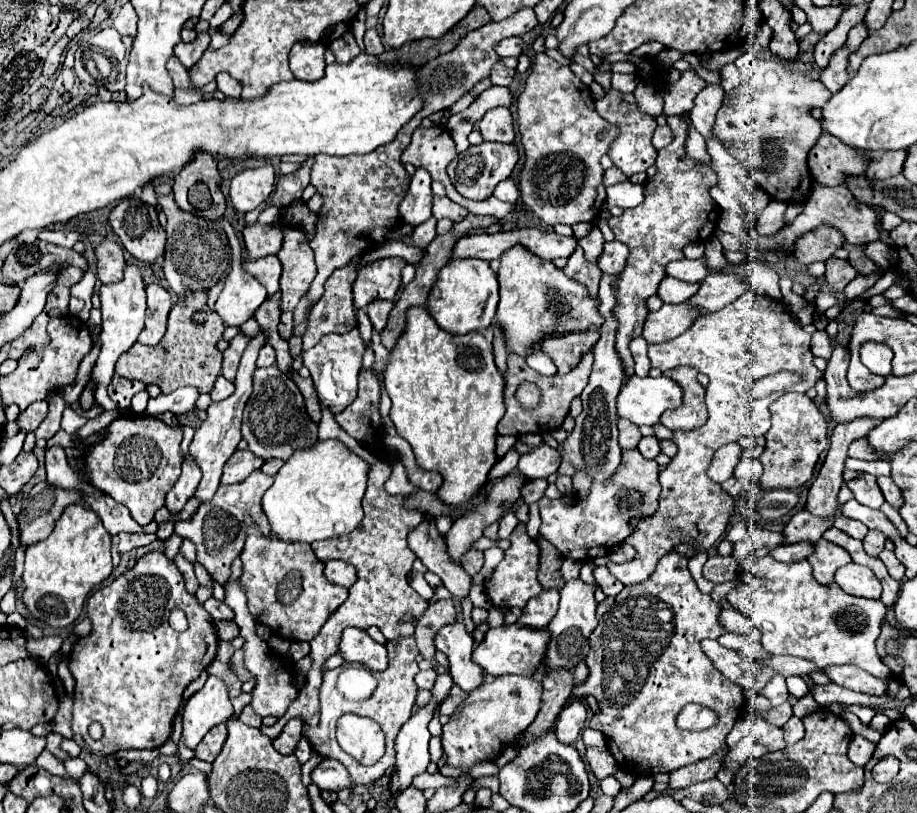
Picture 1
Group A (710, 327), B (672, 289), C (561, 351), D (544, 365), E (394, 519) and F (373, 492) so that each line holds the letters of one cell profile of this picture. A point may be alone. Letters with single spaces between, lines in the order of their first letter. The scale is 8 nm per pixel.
A
B
C
D
E F

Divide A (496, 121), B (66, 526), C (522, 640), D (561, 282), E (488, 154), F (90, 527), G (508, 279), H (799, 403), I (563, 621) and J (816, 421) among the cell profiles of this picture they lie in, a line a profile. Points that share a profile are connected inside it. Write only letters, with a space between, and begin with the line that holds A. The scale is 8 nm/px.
A
B F
C
D G
E
H J
I

